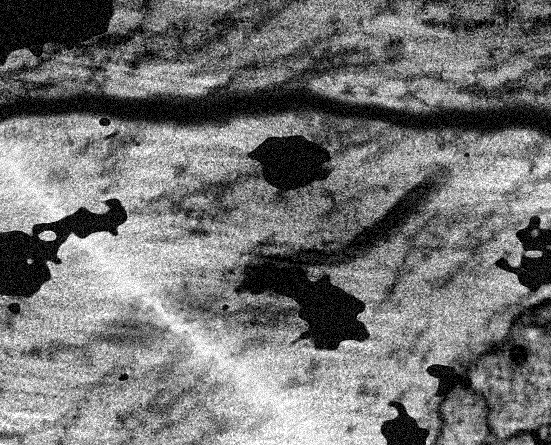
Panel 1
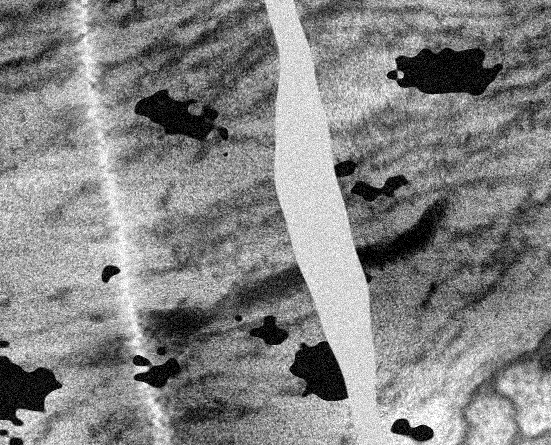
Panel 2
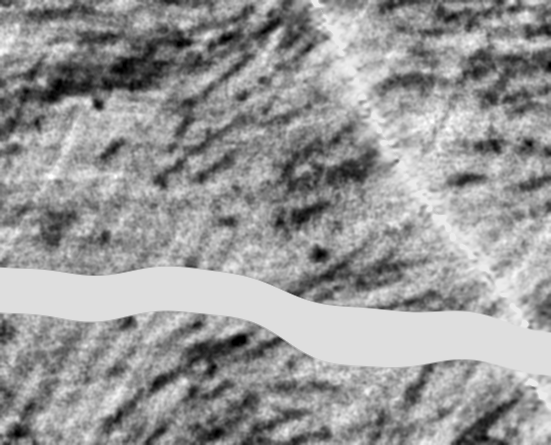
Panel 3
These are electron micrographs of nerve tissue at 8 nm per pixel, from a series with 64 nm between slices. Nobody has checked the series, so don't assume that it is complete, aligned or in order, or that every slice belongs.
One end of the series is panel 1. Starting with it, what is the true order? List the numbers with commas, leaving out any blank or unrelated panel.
1, 2, 3

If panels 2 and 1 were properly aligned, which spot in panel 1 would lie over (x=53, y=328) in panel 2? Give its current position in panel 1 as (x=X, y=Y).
(x=86, y=293)

